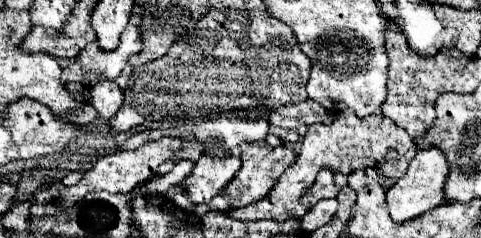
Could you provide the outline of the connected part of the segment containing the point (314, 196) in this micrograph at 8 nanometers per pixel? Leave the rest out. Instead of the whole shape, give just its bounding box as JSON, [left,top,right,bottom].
[303,168,337,208]

